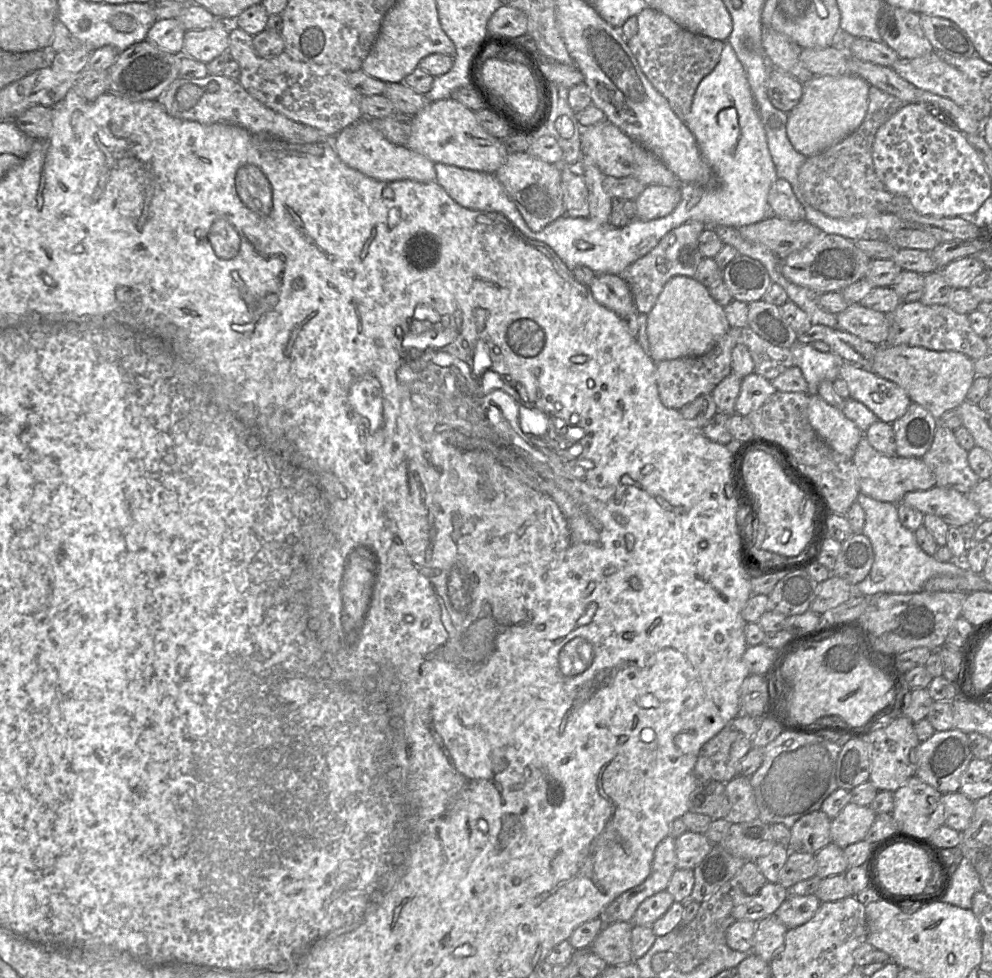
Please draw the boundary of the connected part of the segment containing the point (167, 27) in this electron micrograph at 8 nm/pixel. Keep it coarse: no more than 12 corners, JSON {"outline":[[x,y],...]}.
{"outline":[[177,18],[157,20],[145,40],[182,55],[185,32]]}

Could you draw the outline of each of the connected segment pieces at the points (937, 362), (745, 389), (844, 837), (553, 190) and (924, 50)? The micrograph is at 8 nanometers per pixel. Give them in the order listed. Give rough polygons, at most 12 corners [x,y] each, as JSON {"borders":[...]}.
{"borders":[[[877,345],[872,373],[937,420],[976,378],[957,351]],[[755,372],[742,378],[735,413],[757,410],[777,390]],[[847,804],[831,820],[832,843],[842,849],[865,840],[876,813]],[[509,153],[494,175],[532,231],[565,215],[561,165]],[[884,3],[882,41],[899,58],[933,51],[916,12]]]}

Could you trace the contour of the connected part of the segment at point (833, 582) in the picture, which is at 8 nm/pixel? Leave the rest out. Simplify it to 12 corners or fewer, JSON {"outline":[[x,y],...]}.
{"outline":[[830,575],[818,583],[809,610],[816,614],[844,603],[854,587]]}

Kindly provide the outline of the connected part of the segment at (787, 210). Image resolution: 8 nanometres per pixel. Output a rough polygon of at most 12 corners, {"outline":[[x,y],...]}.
{"outline":[[785,179],[768,193],[772,215],[805,220],[804,206]]}

